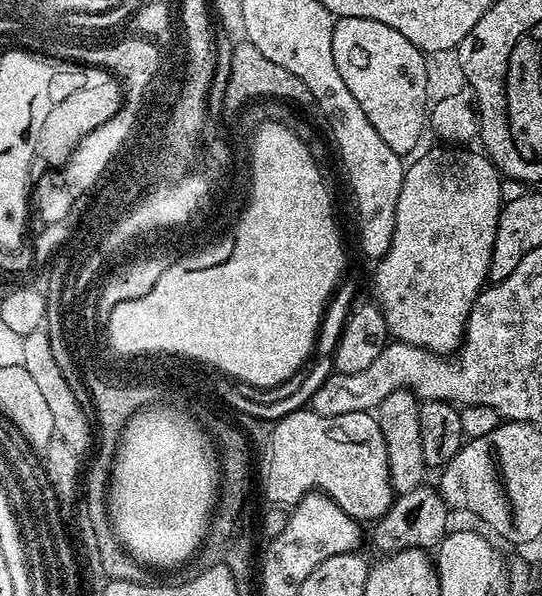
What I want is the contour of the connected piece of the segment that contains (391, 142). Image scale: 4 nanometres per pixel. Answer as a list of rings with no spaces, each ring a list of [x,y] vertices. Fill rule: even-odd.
[[[343,16],[334,22],[332,58],[336,58],[336,70],[340,70],[344,86],[352,90],[352,98],[360,102],[376,134],[398,156],[409,157],[409,152],[421,142],[422,131],[428,128],[424,53],[412,46],[404,34],[384,26],[384,22]]]

